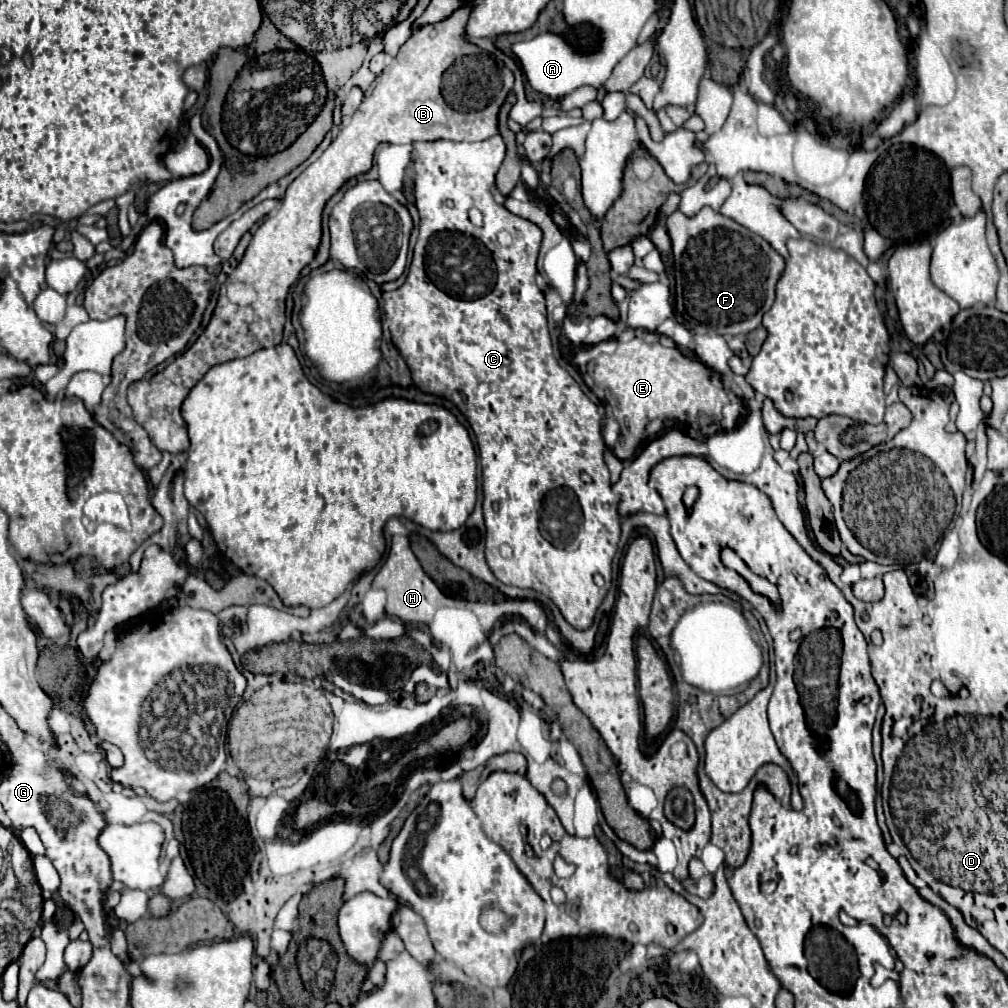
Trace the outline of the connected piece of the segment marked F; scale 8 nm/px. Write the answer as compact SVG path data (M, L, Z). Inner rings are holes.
M712 209L694 217L674 211L668 217L668 235L674 253L676 313L682 315L686 325L710 327L720 335L754 331L774 303L774 289L786 267L782 255L760 235Z

